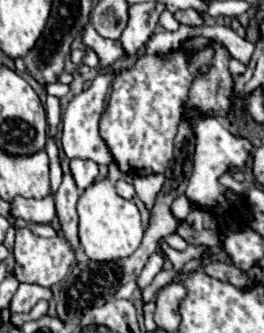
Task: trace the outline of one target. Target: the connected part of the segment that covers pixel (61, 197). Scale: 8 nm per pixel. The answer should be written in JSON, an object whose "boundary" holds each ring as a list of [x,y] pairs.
{"boundary":[[[70,172],[64,174],[62,184],[56,192],[56,214],[60,220],[60,228],[66,236],[66,240],[78,250],[78,214],[76,214],[76,204],[78,204],[78,188]]]}

